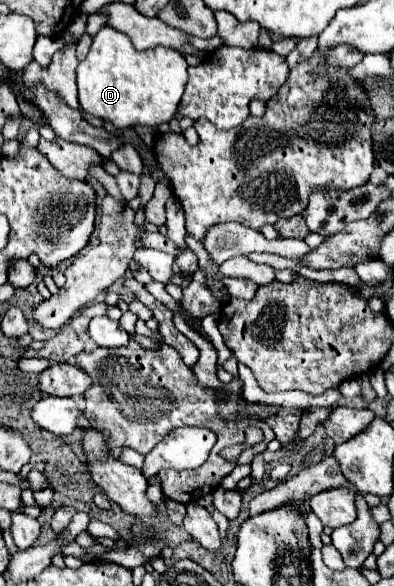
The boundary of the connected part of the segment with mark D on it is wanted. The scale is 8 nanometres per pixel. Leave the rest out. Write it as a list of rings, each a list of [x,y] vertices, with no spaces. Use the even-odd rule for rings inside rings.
[[[103,27],[95,37],[91,51],[77,65],[79,103],[85,113],[113,123],[117,129],[133,125],[157,127],[171,121],[187,83],[187,63],[175,49],[137,51],[125,33]]]

